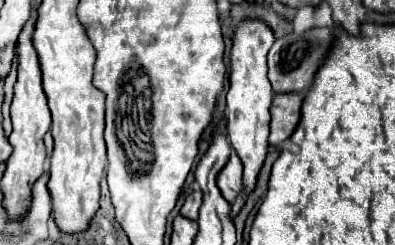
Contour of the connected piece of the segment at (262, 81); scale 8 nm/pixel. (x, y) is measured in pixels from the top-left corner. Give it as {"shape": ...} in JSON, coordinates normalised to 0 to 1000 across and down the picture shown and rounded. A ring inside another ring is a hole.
{"shape":[[[615,86],[600,110],[595,159],[590,159],[585,314],[580,314],[580,380],[575,380],[575,535],[590,584],[590,608],[615,665],[615,771],[600,796],[600,812],[585,829],[580,886],[590,894],[615,853],[630,788],[646,771],[656,698],[671,665],[676,608],[681,608],[681,494],[686,494],[681,437],[691,404],[691,363],[676,322],[676,216],[691,167],[696,167],[691,127],[661,86]]]}

